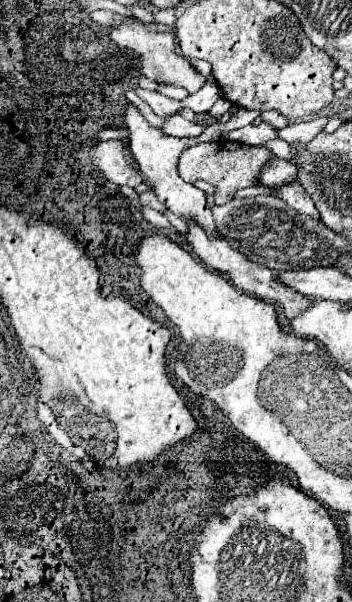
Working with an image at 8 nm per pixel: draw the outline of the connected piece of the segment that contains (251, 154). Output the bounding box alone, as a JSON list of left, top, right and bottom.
[179,142,269,204]

